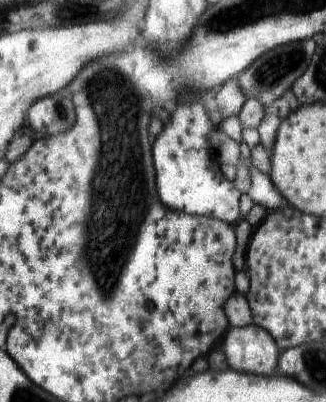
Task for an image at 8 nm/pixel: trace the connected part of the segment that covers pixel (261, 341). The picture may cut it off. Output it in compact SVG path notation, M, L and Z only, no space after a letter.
M229 327L222 342L229 367L235 371L247 371L253 377L286 377L277 368L281 352L261 327Z

